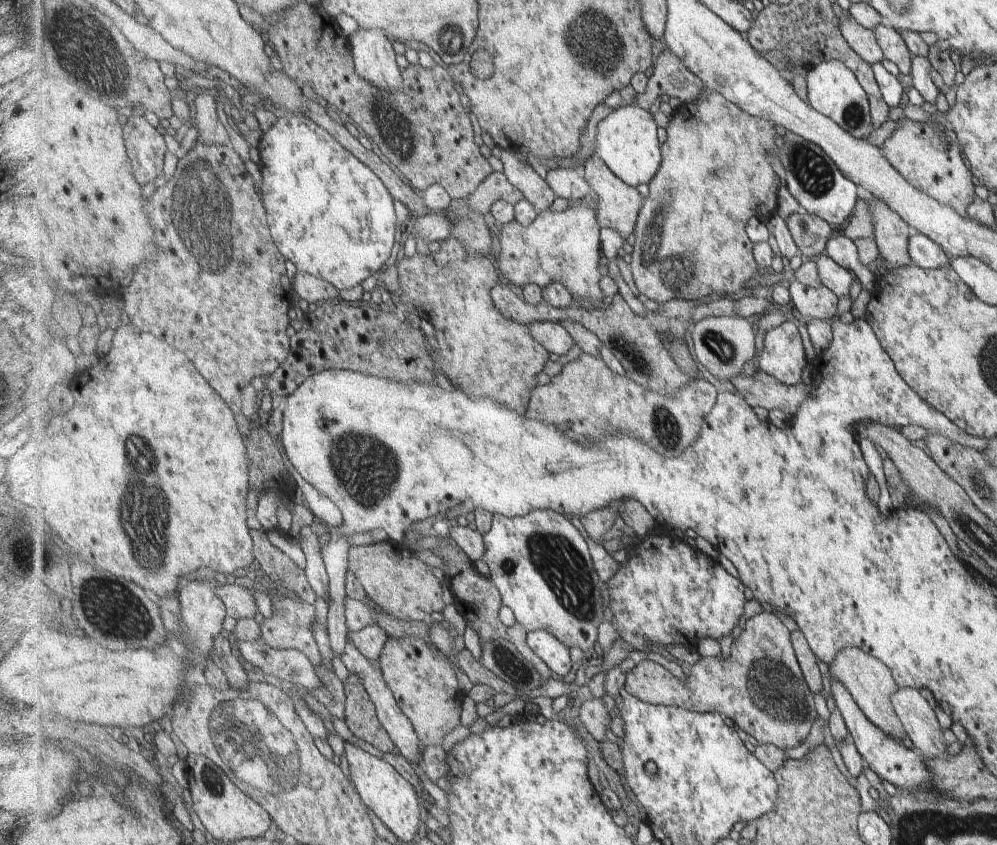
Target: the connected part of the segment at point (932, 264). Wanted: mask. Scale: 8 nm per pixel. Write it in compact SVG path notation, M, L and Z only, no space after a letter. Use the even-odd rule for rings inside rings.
M913 231L908 239L908 254L914 265L926 270L938 270L942 266L951 266L952 262L952 257L937 242Z

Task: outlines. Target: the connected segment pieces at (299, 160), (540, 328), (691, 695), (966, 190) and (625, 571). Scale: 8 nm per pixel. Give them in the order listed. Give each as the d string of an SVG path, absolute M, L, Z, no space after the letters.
M285 114L278 118L264 135L260 155L261 194L270 226L282 254L295 264L298 272L320 276L340 290L360 286L370 276L376 277L394 254L398 241L395 196L382 177L342 146L328 130L310 118L296 115Z
M532 322L529 325L532 336L557 355L566 356L577 344L572 334L560 322Z
M772 611L747 620L730 656L702 657L686 680L652 660L642 662L630 672L627 688L653 705L672 705L701 713L720 712L760 743L774 744L782 750L806 742L814 730L814 722L822 718L818 714L818 698L795 650L793 633Z
M907 116L897 122L899 125L881 145L882 156L910 182L914 188L920 189L926 196L934 198L962 216L967 216L970 202L974 202L976 194L972 192L972 174L962 162L960 146L950 142L948 138L938 138L938 122L919 122Z
M650 535L642 544L628 550L630 560L609 580L613 623L621 636L638 651L646 651L648 646L681 644L687 649L697 649L704 638L724 638L730 636L742 622L744 608L748 602L746 584L742 579L732 576L720 562L706 554L702 549L690 546L683 538Z

